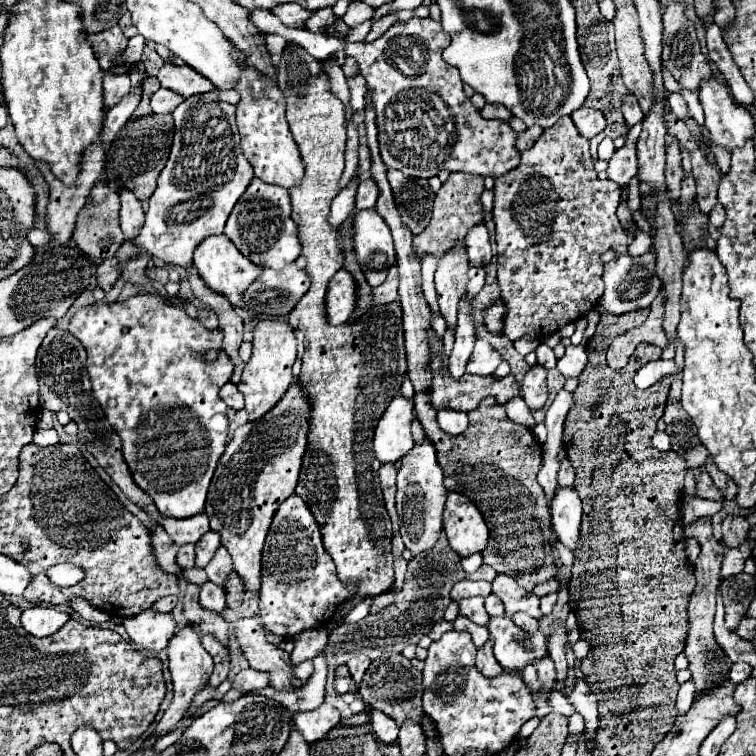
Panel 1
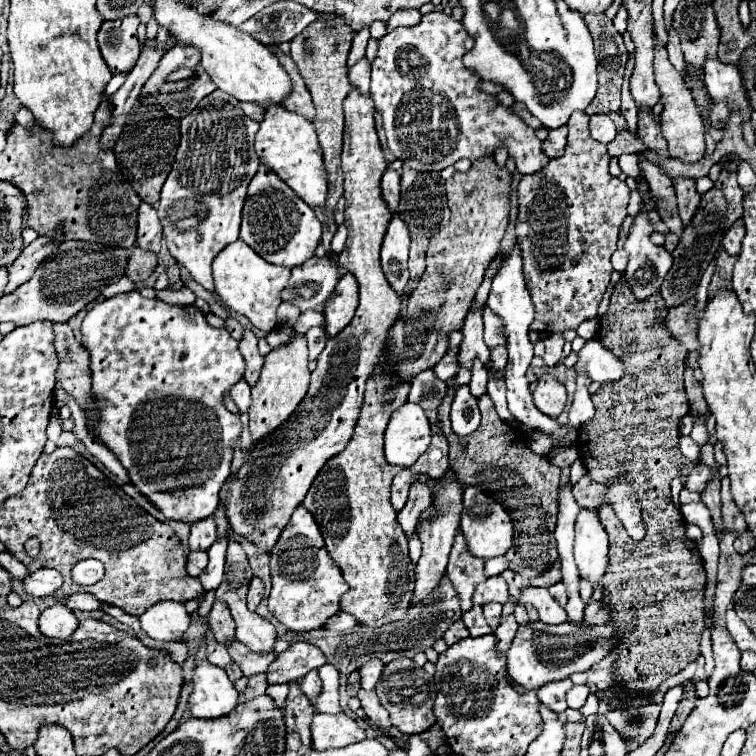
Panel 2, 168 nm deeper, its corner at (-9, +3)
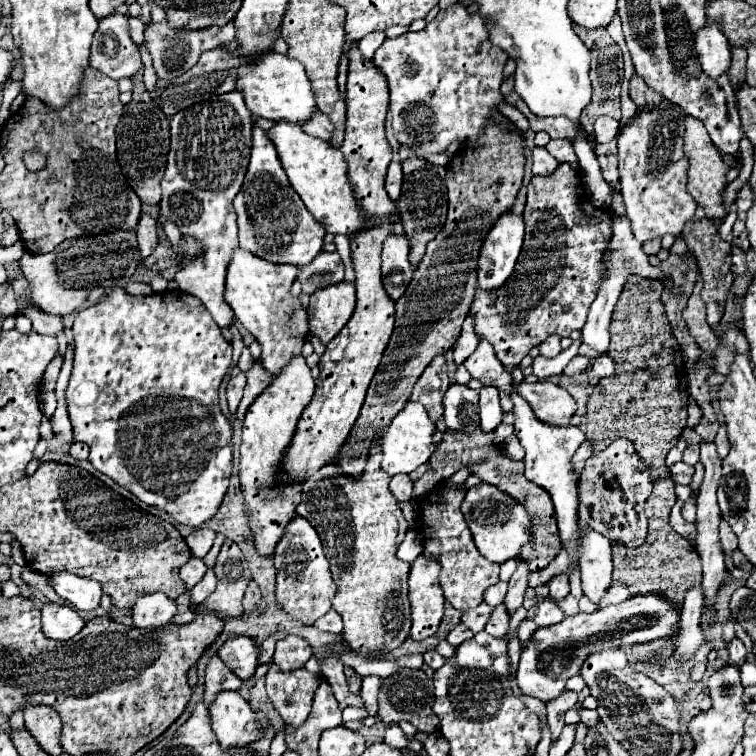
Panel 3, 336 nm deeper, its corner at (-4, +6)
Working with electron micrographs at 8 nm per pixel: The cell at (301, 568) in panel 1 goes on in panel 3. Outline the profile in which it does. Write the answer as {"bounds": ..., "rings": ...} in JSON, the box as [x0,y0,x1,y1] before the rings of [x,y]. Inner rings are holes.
{"bounds":[274,516,336,624],"rings":[[[296,516],[288,528],[282,540],[276,546],[274,552],[274,566],[278,570],[276,580],[276,602],[298,622],[314,624],[320,616],[324,616],[332,606],[332,598],[336,594],[336,584],[330,574],[330,564],[324,556],[322,542],[316,534],[316,530],[302,518]]]}

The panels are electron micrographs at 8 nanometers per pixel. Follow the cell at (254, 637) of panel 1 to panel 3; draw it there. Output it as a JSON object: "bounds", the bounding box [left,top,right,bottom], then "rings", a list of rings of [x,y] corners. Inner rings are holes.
{"bounds":[204,540,250,616],"rings":[[[224,540],[214,572],[218,576],[218,584],[204,602],[204,608],[214,610],[222,616],[240,616],[242,596],[250,582],[250,570],[238,544],[234,544],[232,540]]]}

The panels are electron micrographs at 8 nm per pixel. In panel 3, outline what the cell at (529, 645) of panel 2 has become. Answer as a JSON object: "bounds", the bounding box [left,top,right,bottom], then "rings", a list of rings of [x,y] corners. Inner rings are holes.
{"bounds":[516,592,682,702],"rings":[[[650,592],[636,594],[616,606],[598,608],[592,614],[576,614],[572,618],[564,618],[560,624],[554,624],[550,628],[540,628],[522,650],[520,666],[516,672],[518,688],[524,696],[550,702],[560,696],[560,692],[564,692],[566,680],[580,672],[584,660],[592,652],[670,638],[680,630],[680,614],[682,608],[678,604],[656,592]]]}

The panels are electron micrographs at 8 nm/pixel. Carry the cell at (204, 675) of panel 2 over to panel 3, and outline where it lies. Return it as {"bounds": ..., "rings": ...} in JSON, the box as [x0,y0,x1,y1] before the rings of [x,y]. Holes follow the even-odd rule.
{"bounds":[208,692,264,750],"rings":[[[218,692],[208,712],[222,750],[252,748],[254,742],[262,740],[264,730],[256,712],[238,692]]]}

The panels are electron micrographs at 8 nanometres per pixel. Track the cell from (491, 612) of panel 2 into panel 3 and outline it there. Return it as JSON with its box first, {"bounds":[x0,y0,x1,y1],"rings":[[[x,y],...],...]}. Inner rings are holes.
{"bounds":[486,604,510,638],"rings":[[[500,604],[500,606],[494,608],[494,612],[492,612],[492,616],[486,624],[486,632],[496,636],[496,638],[506,638],[508,628],[510,628],[508,624],[510,624],[510,614],[506,612],[506,606]]]}

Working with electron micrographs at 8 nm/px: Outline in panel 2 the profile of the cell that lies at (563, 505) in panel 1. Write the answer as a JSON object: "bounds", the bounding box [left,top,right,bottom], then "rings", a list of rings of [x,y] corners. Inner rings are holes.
{"bounds":[573,507,609,585],"rings":[[[583,507],[575,521],[573,555],[579,567],[579,575],[589,579],[593,585],[601,581],[601,575],[607,569],[607,547],[609,539],[599,523],[597,513]]]}

